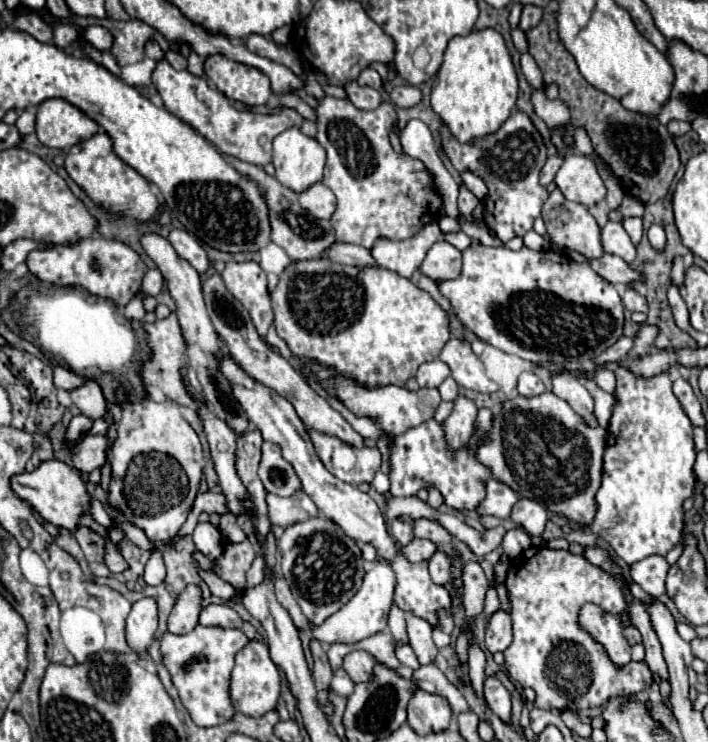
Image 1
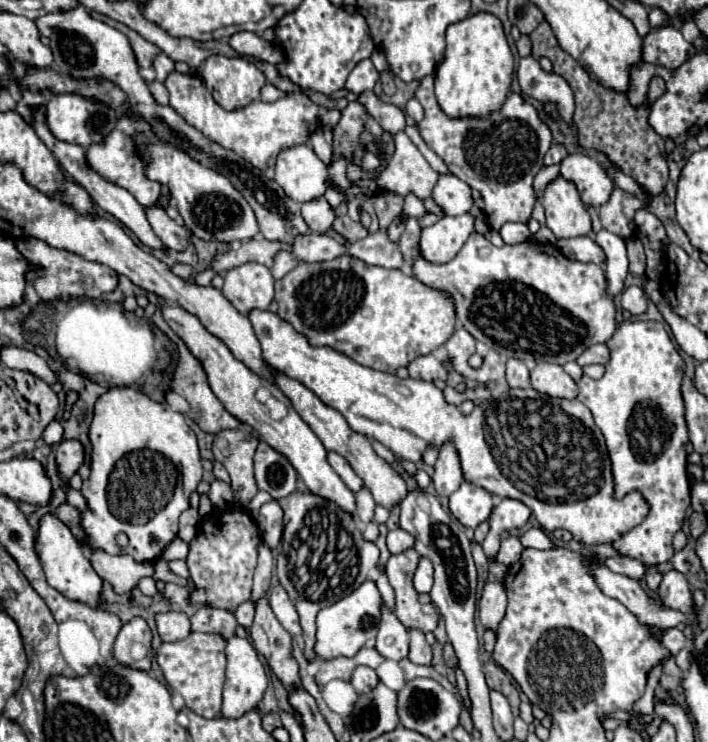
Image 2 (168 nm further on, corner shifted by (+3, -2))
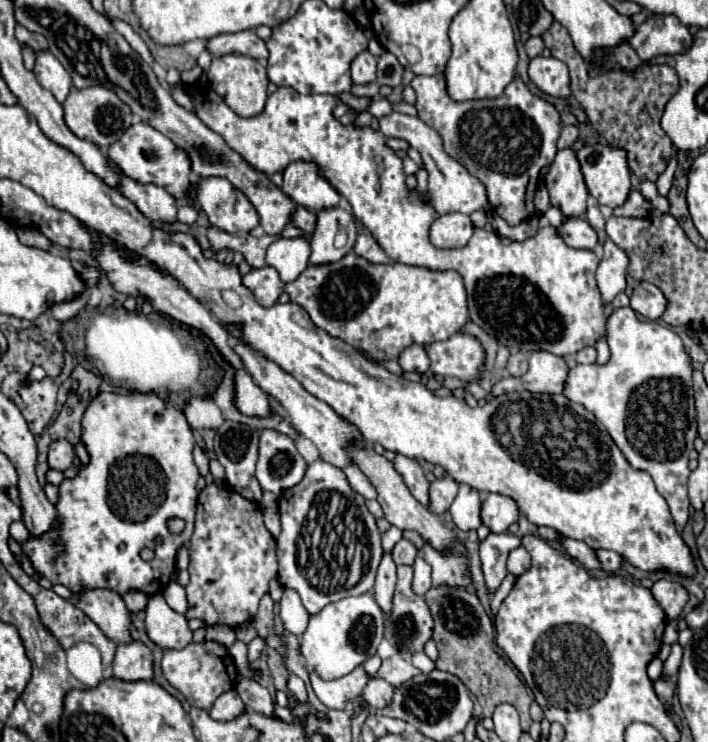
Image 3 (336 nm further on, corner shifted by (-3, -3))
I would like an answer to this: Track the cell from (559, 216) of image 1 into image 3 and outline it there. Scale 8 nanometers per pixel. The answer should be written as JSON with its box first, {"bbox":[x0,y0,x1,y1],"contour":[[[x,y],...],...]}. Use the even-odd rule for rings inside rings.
{"bbox":[545,148,587,218],"contour":[[[571,148],[557,152],[545,176],[551,206],[563,212],[563,218],[581,218],[587,212],[587,186]]]}

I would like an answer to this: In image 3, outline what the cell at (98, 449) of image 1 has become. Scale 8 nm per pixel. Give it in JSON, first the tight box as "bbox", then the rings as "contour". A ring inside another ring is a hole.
{"bbox":[49,440,75,472],"contour":[[[57,440],[51,444],[49,450],[49,468],[65,472],[67,468],[75,466],[75,448],[67,440]]]}

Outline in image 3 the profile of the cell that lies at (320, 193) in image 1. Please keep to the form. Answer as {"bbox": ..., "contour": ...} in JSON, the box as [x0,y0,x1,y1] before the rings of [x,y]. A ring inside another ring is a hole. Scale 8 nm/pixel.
{"bbox":[311,206,357,264],"contour":[[[341,206],[319,210],[317,226],[311,238],[311,264],[331,264],[341,260],[353,248],[355,238],[357,238],[357,230],[351,212],[343,210]],[[339,228],[347,232],[347,244],[343,248],[333,246]]]}

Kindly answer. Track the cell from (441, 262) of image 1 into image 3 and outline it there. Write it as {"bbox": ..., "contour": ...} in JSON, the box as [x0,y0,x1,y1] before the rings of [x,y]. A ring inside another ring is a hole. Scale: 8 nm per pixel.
{"bbox":[431,214,473,248],"contour":[[[445,214],[439,216],[431,226],[431,244],[435,248],[459,248],[473,236],[473,222],[467,214]]]}

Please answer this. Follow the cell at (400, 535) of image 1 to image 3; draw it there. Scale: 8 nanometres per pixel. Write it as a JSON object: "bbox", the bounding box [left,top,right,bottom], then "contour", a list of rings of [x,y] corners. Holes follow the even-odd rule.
{"bbox":[391,538,417,564],"contour":[[[403,538],[403,540],[399,540],[399,542],[395,544],[391,556],[393,556],[393,560],[395,560],[397,564],[411,564],[411,562],[415,560],[415,556],[417,556],[417,548],[415,548],[413,542],[409,542],[409,540]]]}

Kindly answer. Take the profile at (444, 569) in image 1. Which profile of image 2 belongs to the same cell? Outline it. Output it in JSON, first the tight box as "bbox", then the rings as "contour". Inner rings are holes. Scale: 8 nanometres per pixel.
{"bbox":[413,557,433,593],"contour":[[[423,557],[419,561],[419,567],[415,571],[413,583],[415,583],[415,591],[417,593],[429,593],[429,589],[433,587],[433,565],[431,565],[429,559]]]}

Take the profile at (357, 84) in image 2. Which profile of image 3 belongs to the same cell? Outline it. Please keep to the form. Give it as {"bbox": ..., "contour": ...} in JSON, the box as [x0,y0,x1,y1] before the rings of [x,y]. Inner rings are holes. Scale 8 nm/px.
{"bbox":[351,50,377,84],"contour":[[[365,50],[351,62],[351,76],[355,84],[371,84],[377,74],[377,58]]]}

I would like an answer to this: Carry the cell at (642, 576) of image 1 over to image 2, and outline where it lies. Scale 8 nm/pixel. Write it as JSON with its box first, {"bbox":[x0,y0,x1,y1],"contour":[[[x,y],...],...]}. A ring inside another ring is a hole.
{"bbox":[605,557,647,579],"contour":[[[607,557],[605,565],[613,571],[613,573],[621,573],[625,577],[633,577],[633,579],[643,579],[647,567],[643,563],[639,563],[637,559],[629,559],[629,557]]]}

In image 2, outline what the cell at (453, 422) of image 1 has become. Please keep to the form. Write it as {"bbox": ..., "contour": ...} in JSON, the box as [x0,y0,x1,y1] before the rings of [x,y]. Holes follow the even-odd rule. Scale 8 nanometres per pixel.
{"bbox":[431,443,463,497],"contour":[[[445,443],[443,449],[439,451],[439,459],[435,463],[435,473],[431,479],[433,479],[437,495],[441,495],[441,497],[449,497],[453,491],[459,489],[459,485],[463,481],[463,473],[461,473],[459,457],[457,457],[453,445]]]}

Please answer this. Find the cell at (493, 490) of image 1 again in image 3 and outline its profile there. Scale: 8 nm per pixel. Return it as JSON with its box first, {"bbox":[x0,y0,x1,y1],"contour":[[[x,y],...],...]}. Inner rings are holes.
{"bbox":[449,484,483,530],"contour":[[[461,484],[457,498],[449,508],[455,526],[459,530],[477,530],[481,526],[479,518],[481,506],[483,506],[483,496],[477,490],[469,488],[467,484]]]}

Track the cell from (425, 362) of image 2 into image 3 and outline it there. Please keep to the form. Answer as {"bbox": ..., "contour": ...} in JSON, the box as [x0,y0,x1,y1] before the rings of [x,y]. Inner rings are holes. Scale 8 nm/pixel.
{"bbox":[399,346,431,374],"contour":[[[409,346],[401,352],[399,364],[405,372],[419,372],[425,374],[431,366],[431,360],[427,358],[427,352],[421,346]]]}

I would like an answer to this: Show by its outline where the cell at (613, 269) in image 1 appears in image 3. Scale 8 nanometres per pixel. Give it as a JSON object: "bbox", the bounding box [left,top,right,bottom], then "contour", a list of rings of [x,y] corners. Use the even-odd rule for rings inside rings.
{"bbox":[559,218,597,250],"contour":[[[585,218],[565,220],[559,226],[559,234],[571,248],[577,248],[577,250],[595,250],[597,248],[597,234]]]}

